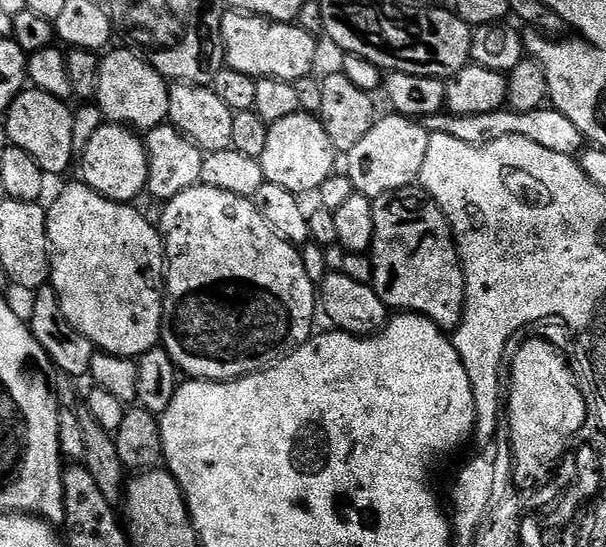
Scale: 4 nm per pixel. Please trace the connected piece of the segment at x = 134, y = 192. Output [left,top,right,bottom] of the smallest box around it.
[80,121,149,203]

